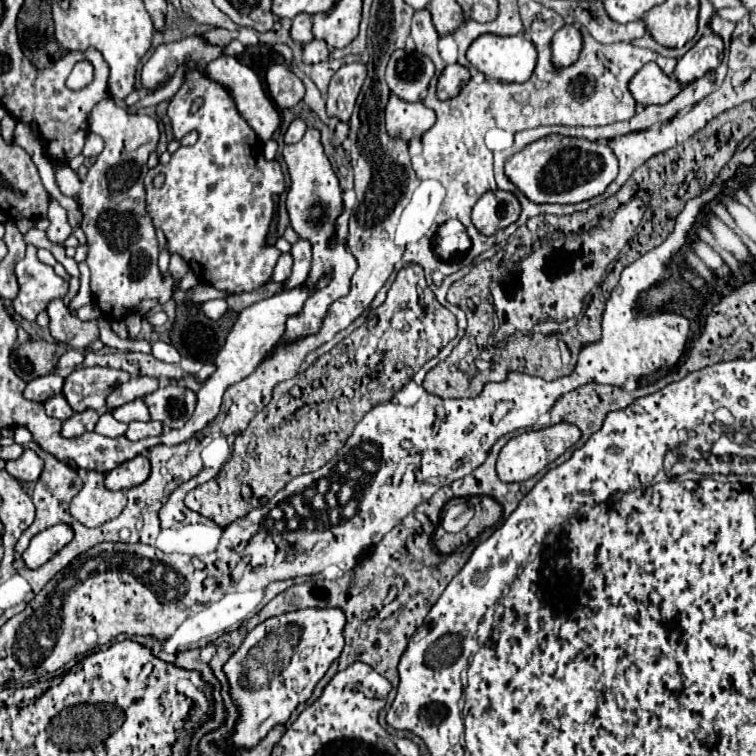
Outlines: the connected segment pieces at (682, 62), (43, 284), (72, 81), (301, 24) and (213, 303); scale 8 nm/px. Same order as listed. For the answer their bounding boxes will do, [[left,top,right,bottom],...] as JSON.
[[675,32,723,84],[13,246,69,322],[67,62,91,90],[291,14,313,44],[199,300,227,320]]

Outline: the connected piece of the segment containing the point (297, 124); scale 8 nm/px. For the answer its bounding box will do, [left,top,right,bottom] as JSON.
[285,120,307,144]

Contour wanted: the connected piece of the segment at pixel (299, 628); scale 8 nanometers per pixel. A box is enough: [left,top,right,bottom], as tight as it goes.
[223,608,343,750]

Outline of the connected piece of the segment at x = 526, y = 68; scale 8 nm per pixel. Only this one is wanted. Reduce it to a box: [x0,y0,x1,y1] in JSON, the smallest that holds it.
[467,34,537,82]

